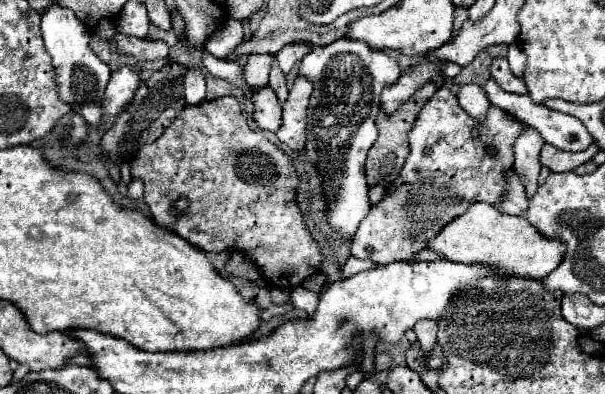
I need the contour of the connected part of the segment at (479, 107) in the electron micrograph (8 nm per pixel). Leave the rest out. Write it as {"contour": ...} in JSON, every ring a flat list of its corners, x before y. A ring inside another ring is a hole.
{"contour":[[466,84,466,86,460,86,458,94,458,104,478,122,482,122,486,118,486,112,490,108,490,102,482,90,482,86,478,84]]}

